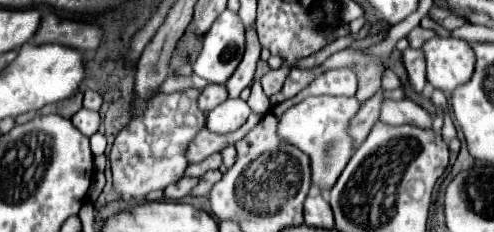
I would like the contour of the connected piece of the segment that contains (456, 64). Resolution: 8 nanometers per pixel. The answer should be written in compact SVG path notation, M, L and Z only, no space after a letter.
M433 37L421 47L427 63L427 81L441 91L451 91L471 79L475 53L465 39Z

